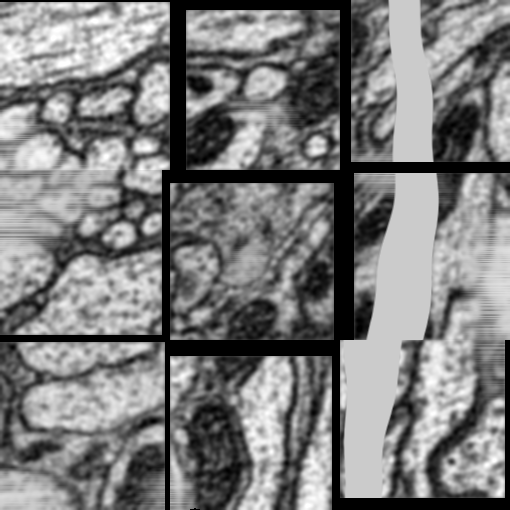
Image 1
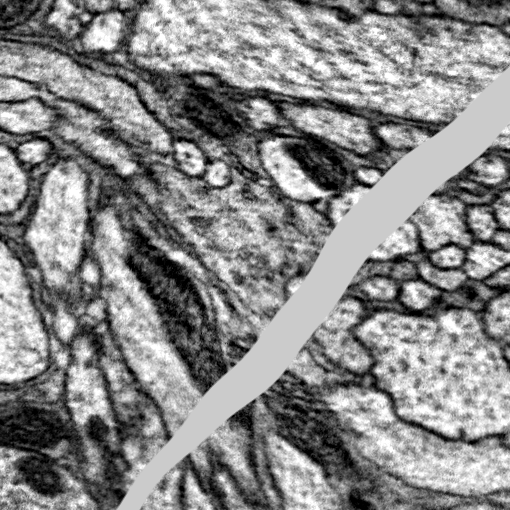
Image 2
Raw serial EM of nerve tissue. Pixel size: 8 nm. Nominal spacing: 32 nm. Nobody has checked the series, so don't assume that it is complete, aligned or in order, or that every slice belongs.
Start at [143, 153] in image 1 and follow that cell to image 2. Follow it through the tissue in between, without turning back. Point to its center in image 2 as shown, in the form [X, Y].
[363, 175]

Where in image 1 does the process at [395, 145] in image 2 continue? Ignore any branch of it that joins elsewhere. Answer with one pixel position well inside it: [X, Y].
[99, 104]

